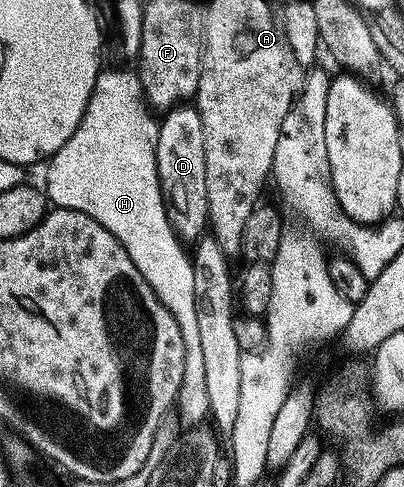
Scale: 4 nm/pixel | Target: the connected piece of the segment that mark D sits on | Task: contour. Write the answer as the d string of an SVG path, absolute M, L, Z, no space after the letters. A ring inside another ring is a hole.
M180 106L164 115L158 134L157 164L170 224L184 245L193 246L206 235L211 221L204 123L196 107Z

